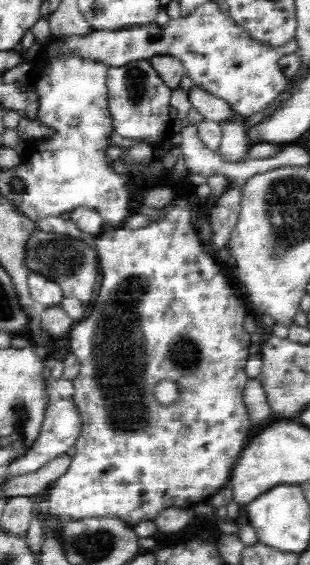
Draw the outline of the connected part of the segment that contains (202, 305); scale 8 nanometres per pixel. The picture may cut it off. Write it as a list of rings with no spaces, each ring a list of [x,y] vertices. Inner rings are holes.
[[[187,196],[183,198],[171,197],[171,201],[161,209],[163,217],[145,227],[139,229],[129,229],[126,226],[119,228],[107,228],[99,237],[91,237],[77,228],[73,221],[65,220],[59,215],[47,215],[47,217],[37,217],[35,219],[36,227],[43,231],[56,231],[57,233],[71,235],[77,239],[84,240],[86,243],[93,243],[97,253],[99,266],[99,284],[97,285],[97,295],[92,301],[87,315],[77,321],[75,327],[69,333],[69,342],[71,342],[70,351],[75,354],[79,360],[79,373],[72,380],[74,383],[74,395],[72,401],[80,413],[82,421],[82,431],[75,441],[76,453],[72,456],[67,471],[52,481],[41,494],[39,499],[45,501],[47,509],[45,509],[46,517],[56,517],[56,519],[65,520],[83,519],[83,517],[111,517],[118,515],[124,519],[129,525],[137,525],[140,521],[150,519],[153,520],[155,515],[161,509],[167,507],[193,507],[195,503],[207,501],[214,493],[220,491],[229,483],[231,469],[238,460],[240,454],[247,445],[247,431],[249,431],[249,418],[243,404],[243,391],[249,379],[245,376],[245,365],[248,360],[250,335],[243,331],[245,317],[247,317],[247,307],[243,303],[241,295],[237,295],[234,281],[227,279],[221,266],[215,262],[215,258],[211,253],[206,252],[206,247],[201,240],[198,228],[191,224],[193,216],[192,206],[187,200]],[[133,313],[137,315],[137,329],[141,333],[141,341],[143,341],[143,349],[139,355],[139,343],[133,345]],[[161,379],[172,379],[179,385],[179,398],[173,405],[163,407],[157,403],[153,395],[155,385]]]

